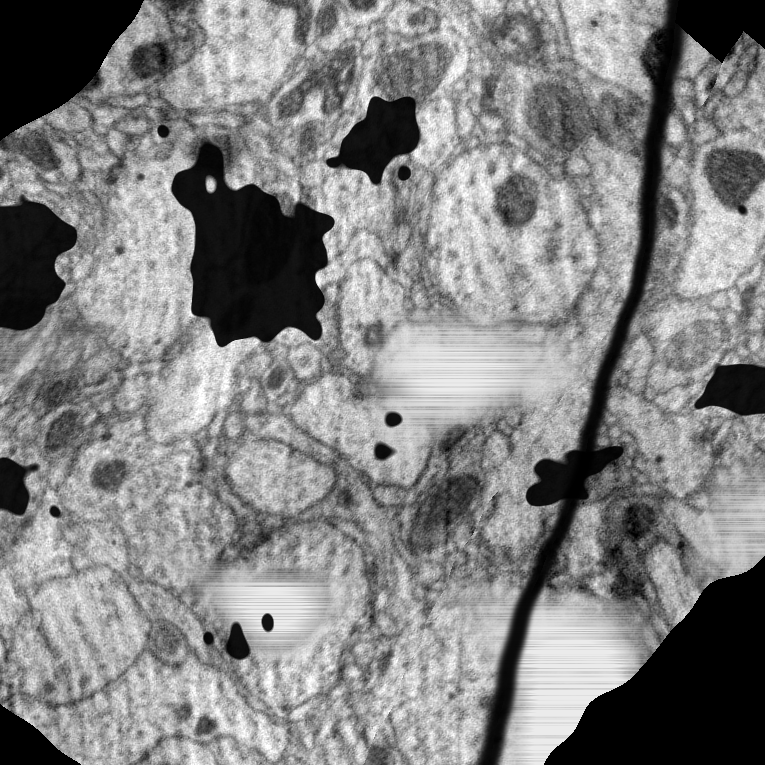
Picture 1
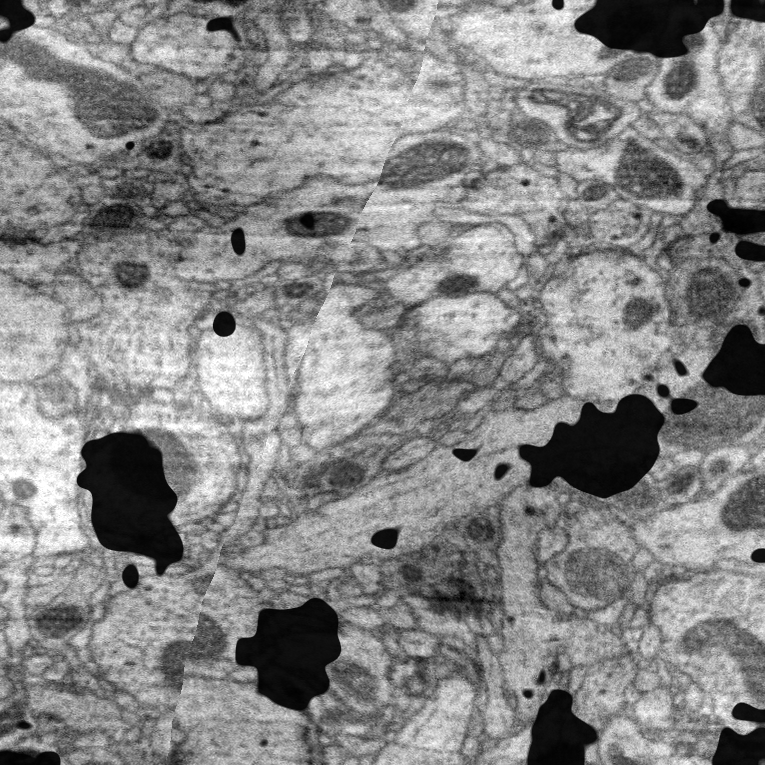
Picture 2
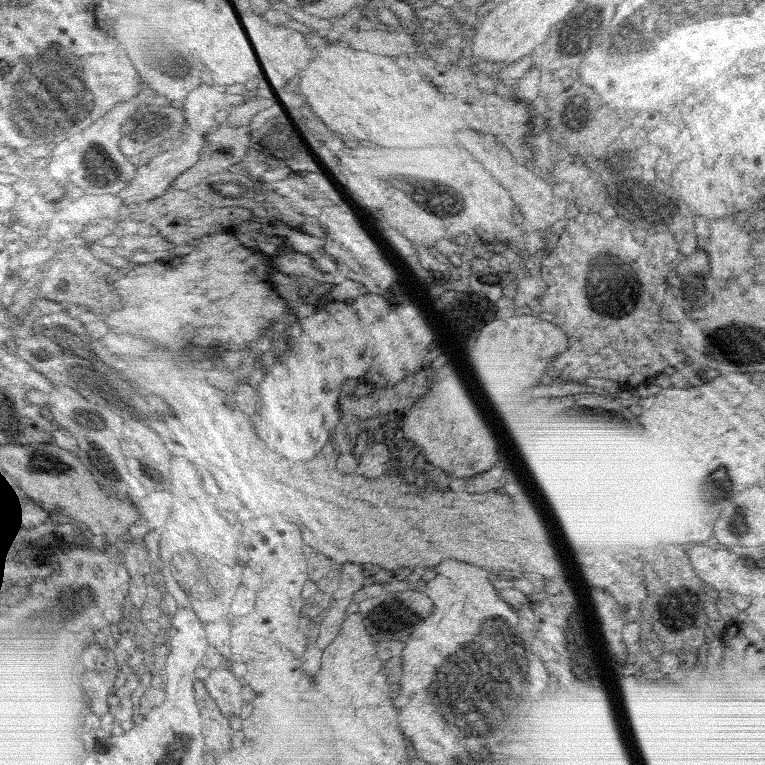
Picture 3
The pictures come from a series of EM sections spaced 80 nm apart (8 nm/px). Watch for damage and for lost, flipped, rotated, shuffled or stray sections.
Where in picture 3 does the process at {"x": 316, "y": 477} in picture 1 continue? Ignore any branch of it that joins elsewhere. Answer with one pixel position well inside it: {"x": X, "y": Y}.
{"x": 512, "y": 355}

